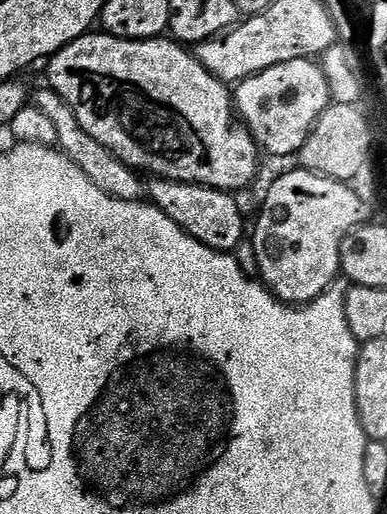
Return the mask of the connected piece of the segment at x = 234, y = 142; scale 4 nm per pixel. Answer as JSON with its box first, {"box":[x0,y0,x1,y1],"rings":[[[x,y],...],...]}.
{"box":[47,33,261,193],"rings":[[[88,33],[77,41],[65,45],[55,55],[51,56],[47,67],[47,79],[50,90],[56,91],[64,101],[73,109],[77,121],[81,121],[81,129],[93,137],[93,141],[101,141],[105,149],[109,149],[125,165],[129,165],[133,170],[146,173],[151,177],[162,177],[164,179],[176,179],[182,183],[200,183],[213,189],[239,193],[242,187],[247,187],[255,179],[255,174],[259,171],[259,155],[261,148],[251,136],[251,130],[246,123],[237,118],[233,110],[233,91],[228,84],[222,83],[209,69],[205,69],[195,60],[194,54],[184,44],[172,41],[167,37],[157,39],[118,39],[106,33]]]}

